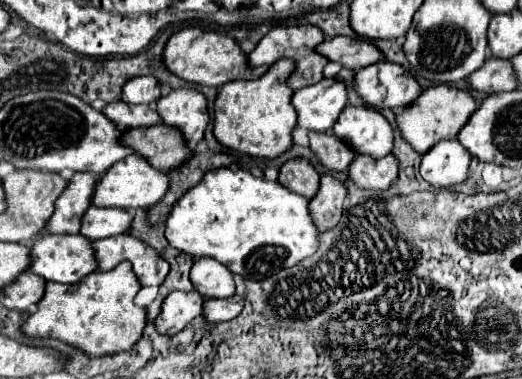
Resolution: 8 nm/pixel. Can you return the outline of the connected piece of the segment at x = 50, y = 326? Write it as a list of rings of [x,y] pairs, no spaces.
[[[122,262],[108,272],[92,272],[78,284],[46,282],[44,298],[38,310],[24,322],[24,334],[32,338],[56,338],[68,342],[92,356],[118,354],[130,350],[146,326],[146,308],[134,304],[140,282],[130,262]]]

